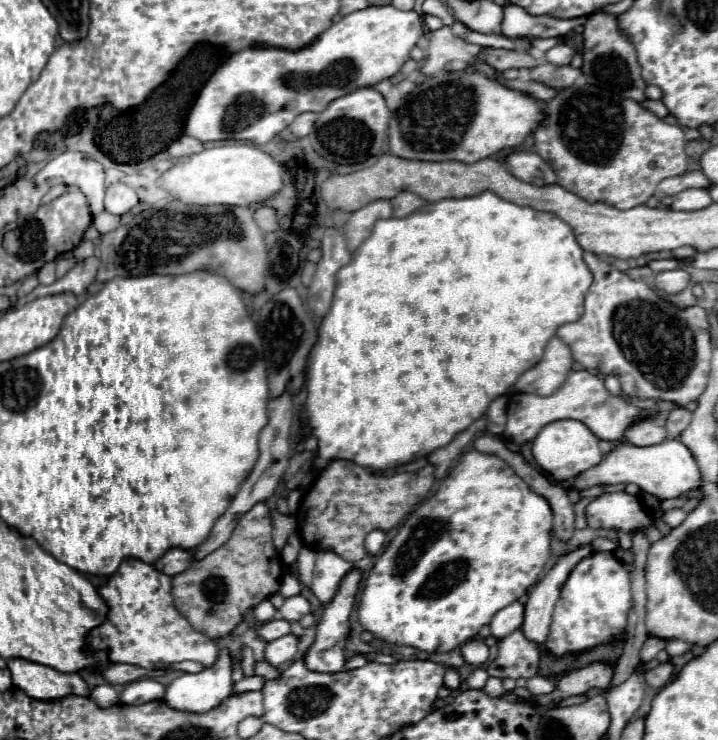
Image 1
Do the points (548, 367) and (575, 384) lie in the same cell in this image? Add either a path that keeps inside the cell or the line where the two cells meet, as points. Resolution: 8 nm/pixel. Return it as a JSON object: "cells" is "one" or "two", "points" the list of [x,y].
{"cells":"two","points":[[512,391],[541,396],[552,395],[564,384],[570,371],[575,368]]}

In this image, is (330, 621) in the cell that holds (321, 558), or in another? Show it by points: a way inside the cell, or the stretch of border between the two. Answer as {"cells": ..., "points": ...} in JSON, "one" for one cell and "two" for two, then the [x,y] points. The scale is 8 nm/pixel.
{"cells":"two","points":[[322,606],[332,600],[332,597],[334,597],[338,590],[340,581],[343,581],[343,578],[351,572],[353,566]]}

